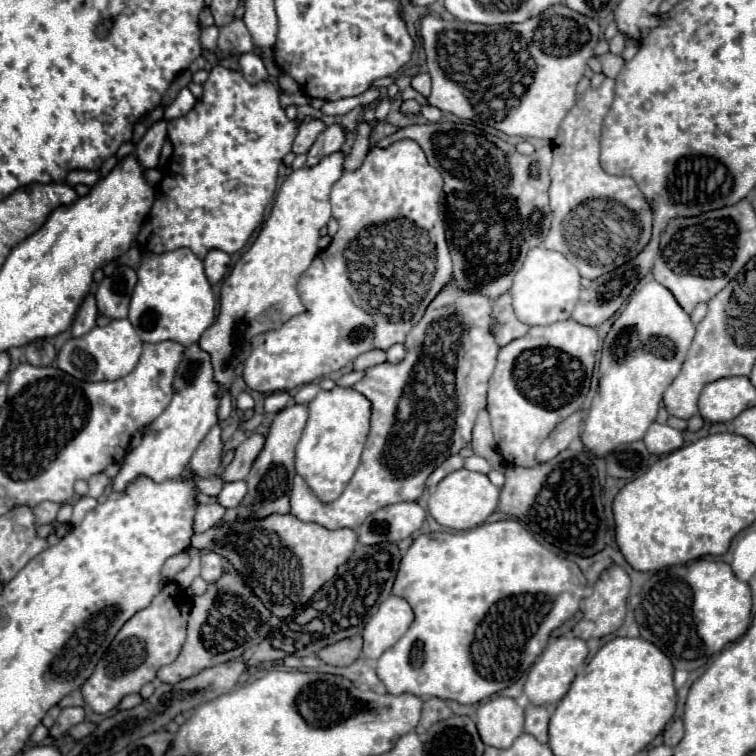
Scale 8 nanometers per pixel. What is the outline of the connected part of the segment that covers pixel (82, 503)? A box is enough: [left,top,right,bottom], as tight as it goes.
[70,497,96,527]

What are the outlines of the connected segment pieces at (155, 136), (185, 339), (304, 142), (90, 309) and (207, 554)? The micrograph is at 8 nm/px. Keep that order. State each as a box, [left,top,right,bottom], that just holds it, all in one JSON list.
[[134,121,166,169],[128,249,216,347],[292,119,324,155],[72,293,98,335],[202,551,226,583]]

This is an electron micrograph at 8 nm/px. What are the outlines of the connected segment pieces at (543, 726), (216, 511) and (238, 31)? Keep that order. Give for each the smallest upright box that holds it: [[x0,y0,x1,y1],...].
[[524,705,550,743],[194,505,226,533],[218,19,254,55]]

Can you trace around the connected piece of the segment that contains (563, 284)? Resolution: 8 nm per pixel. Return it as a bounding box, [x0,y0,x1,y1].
[510,247,580,325]

